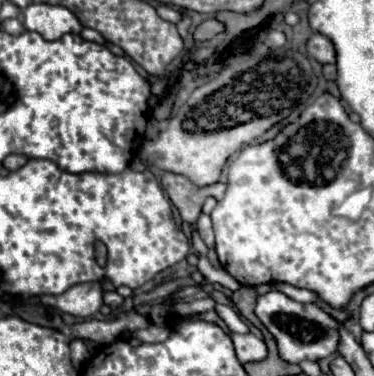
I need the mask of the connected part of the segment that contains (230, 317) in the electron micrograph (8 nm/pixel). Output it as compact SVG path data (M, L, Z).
M217 304L217 312L221 314L221 318L227 322L227 326L229 326L235 334L247 334L247 332L249 332L249 326L239 318L239 314L237 314L233 308L229 308L229 306L225 306L225 304Z

